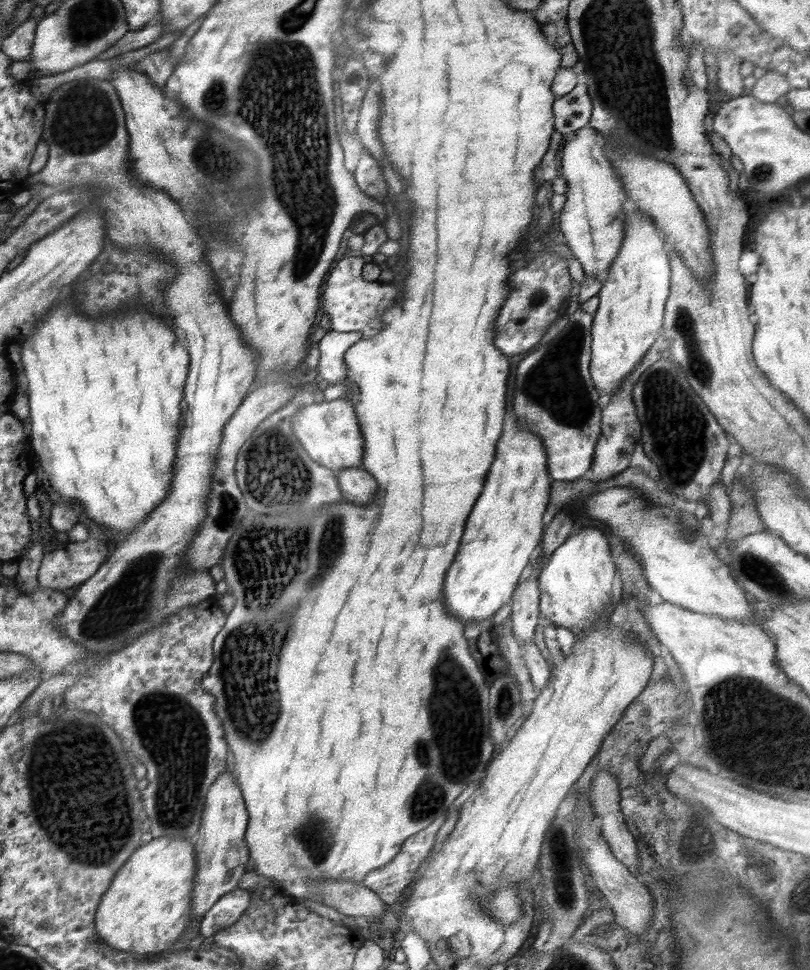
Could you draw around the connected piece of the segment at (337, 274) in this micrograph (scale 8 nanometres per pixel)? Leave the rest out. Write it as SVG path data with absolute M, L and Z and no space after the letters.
M364 256L341 259L326 280L326 289L322 294L321 315L330 320L334 332L360 332L363 339L371 339L384 327L384 313L396 300L397 290L394 285L380 284L378 281L366 281L362 278Z

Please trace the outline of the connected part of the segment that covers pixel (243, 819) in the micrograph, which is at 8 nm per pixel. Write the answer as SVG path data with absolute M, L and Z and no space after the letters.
M229 761L228 767L214 779L212 785L208 787L208 793L206 793L206 801L204 801L204 811L202 811L202 820L200 823L200 828L198 829L197 836L194 837L194 854L196 855L196 876L194 876L194 890L192 890L192 898L191 900L191 907L194 908L193 910L193 917L198 915L204 915L206 912L209 912L212 907L214 907L219 901L220 898L224 896L224 894L228 894L233 890L238 889L238 882L240 882L240 878L244 876L246 871L246 863L250 860L248 854L248 843L245 841L245 832L248 824L248 818L250 815L246 812L246 807L244 804L244 799L242 798L242 791L240 787L238 787L238 783L236 783L236 777L234 777L234 769L232 769L232 763Z

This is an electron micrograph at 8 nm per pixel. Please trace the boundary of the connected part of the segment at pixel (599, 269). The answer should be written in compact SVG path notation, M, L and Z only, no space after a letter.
M586 126L576 130L574 138L562 145L561 176L568 183L568 190L564 192L566 202L561 210L560 232L564 234L566 244L580 261L585 275L605 276L608 267L620 252L624 239L625 214L622 208L628 194L620 176L608 160L594 128Z

